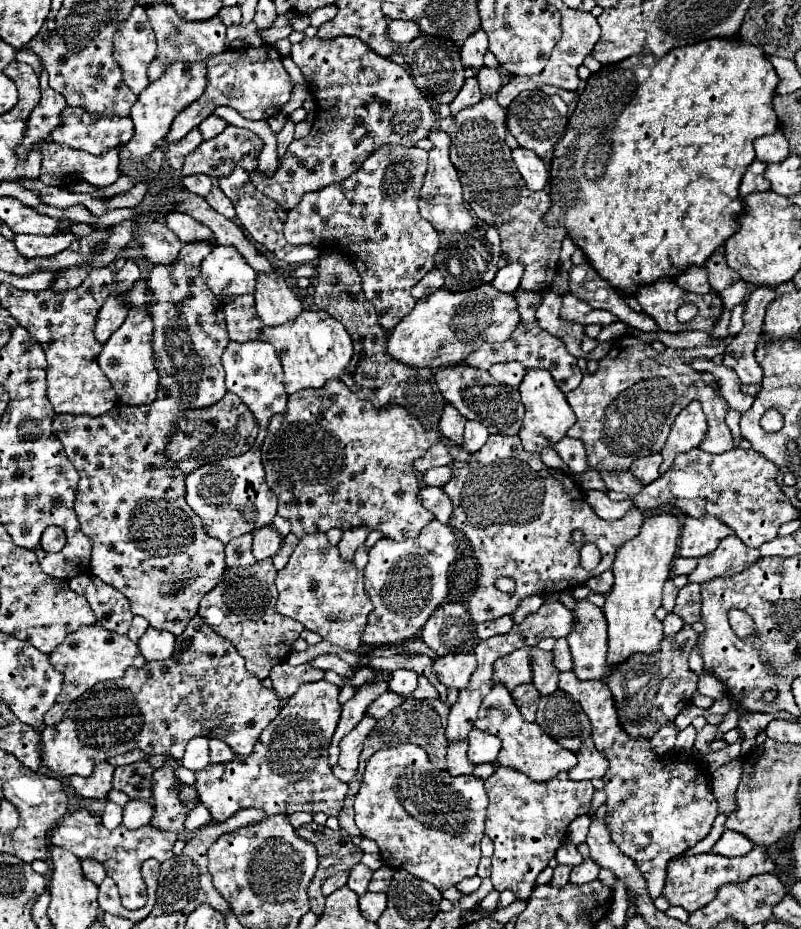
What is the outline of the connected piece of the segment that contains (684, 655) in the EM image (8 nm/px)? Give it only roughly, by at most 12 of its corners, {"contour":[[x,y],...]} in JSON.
{"contour":[[664,638],[653,655],[631,655],[607,675],[621,727],[653,737],[693,699],[687,659],[680,646]]}

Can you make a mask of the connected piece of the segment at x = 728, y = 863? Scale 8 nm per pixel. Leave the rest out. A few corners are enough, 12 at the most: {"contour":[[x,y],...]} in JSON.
{"contour":[[753,847],[741,857],[701,853],[667,867],[663,895],[693,913],[725,883],[775,869]]}

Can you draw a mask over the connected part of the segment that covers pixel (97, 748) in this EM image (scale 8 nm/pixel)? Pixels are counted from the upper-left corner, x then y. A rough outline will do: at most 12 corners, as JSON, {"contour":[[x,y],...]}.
{"contour":[[197,615],[41,733],[55,773],[193,735],[253,753],[279,695]]}

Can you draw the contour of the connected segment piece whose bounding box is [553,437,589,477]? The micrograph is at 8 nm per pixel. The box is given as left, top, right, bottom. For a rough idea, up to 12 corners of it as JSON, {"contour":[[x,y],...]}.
{"contour":[[573,437],[553,447],[575,477],[587,469],[585,445]]}

